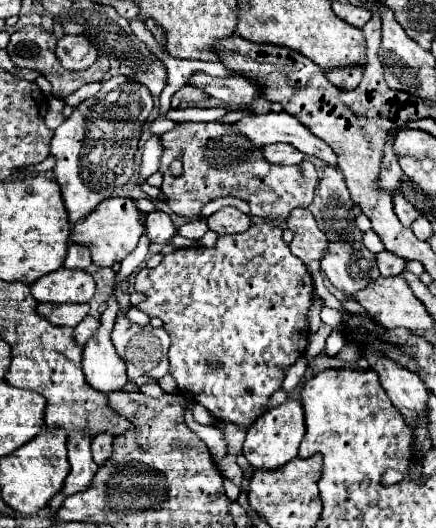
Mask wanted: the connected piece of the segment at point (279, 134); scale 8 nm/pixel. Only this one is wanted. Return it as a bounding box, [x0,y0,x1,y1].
[235,112,337,166]

